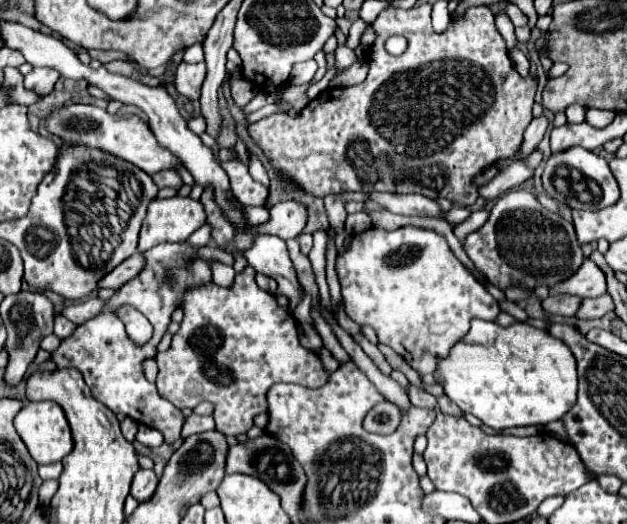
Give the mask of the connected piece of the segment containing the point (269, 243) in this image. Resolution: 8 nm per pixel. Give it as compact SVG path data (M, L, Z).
M259 234L253 240L253 246L243 252L243 256L249 262L249 266L253 266L257 272L263 272L277 280L277 302L285 304L293 312L297 302L301 300L303 290L299 288L297 274L289 260L285 242L271 234Z

